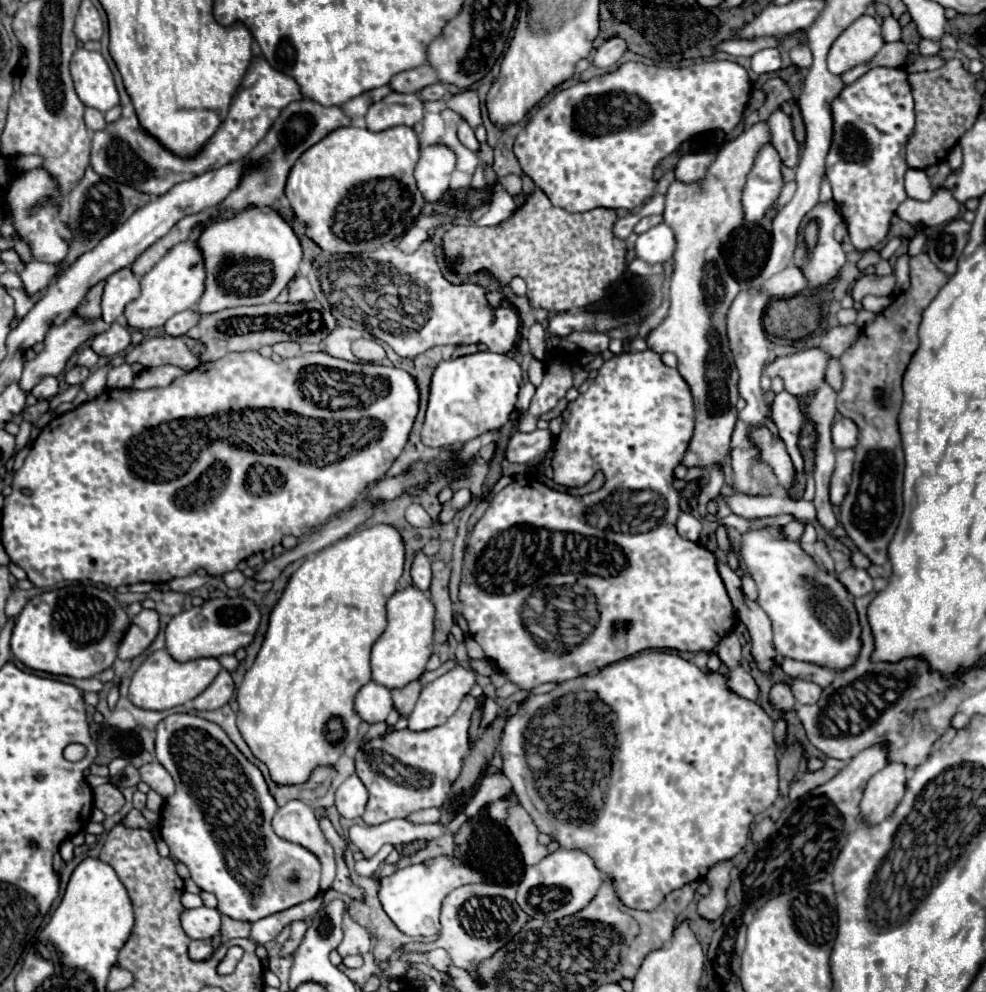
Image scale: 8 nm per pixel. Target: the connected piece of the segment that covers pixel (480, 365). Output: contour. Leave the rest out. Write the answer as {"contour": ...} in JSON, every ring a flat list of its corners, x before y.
{"contour":[[490,350,440,362,430,384,422,442,426,446,446,448,450,444,464,444,484,432,500,430,510,420,522,378,523,370,514,358]]}

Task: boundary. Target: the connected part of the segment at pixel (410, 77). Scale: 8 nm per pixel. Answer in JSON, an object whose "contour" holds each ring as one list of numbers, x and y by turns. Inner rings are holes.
{"contour":[[424,64,424,66,418,66,418,68,412,68,412,70,406,70,406,72,392,76,388,86,396,92,402,92,402,94,410,94,410,92,416,94,434,82,438,82,436,72,432,70,432,66]]}

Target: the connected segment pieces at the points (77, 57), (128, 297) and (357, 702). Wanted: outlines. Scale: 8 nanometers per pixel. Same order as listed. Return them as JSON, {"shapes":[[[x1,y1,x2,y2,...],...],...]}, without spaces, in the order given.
{"shapes":[[[78,48,72,56,70,72,76,94,86,106,106,112,120,102,112,70,100,52]],[[122,268,110,274,106,278,102,294,102,320,106,324,116,322,122,316,126,304,136,300,138,294,140,294,140,284,130,268]],[[376,682,364,684,364,688,360,688,354,698,354,710,368,724,384,722,388,712,392,710,390,690]]]}

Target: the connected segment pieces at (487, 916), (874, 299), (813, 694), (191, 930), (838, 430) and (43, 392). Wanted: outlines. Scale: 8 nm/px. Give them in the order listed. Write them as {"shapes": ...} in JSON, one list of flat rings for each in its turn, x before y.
{"shapes":[[[466,884,452,890,442,902,442,930,436,946,444,948,458,968,474,972,480,960,492,956,492,952,506,944,526,922,528,916,516,904,516,890,512,886]],[[866,296,864,300,862,300,862,306,866,308,866,310,870,310,870,312,882,312,886,306,890,304,890,298,888,296,884,296,884,298,878,298,878,296]],[[794,680,794,682,790,682,790,686,792,686,792,692,800,704,816,704,818,698,822,696,822,688,812,682]],[[194,908,194,910,184,910,182,914,182,926,184,932,192,940,208,940,220,930,220,912,214,908]],[[840,418,832,426,834,448,854,448,858,442,858,426,850,418]],[[46,376,44,380,40,380,40,384,36,384,30,392,32,396,36,396,38,400,44,398,44,400,50,400,58,394,58,380,54,376]]]}

